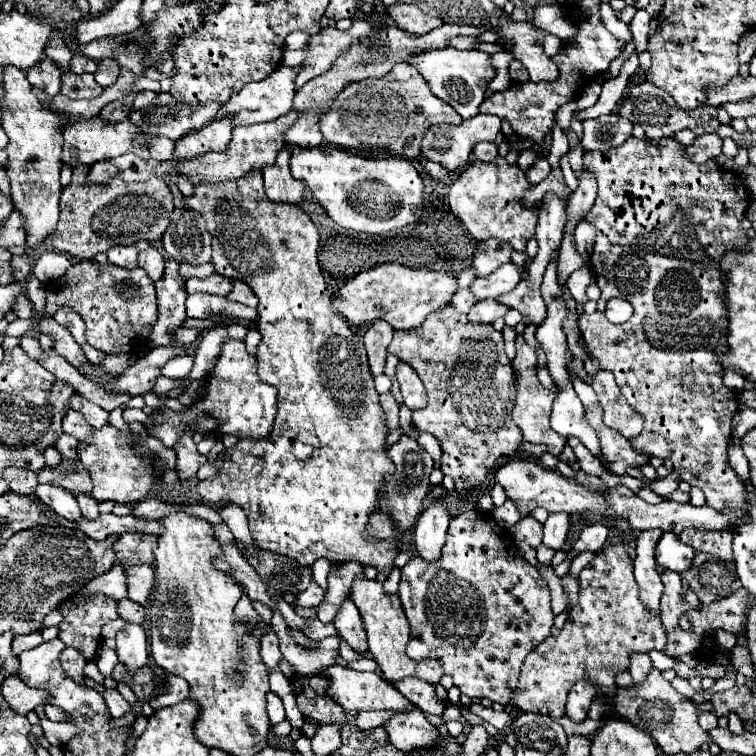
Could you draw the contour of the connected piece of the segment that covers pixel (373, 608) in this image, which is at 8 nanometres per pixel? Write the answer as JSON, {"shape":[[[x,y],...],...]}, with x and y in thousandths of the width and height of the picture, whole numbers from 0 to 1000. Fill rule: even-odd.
{"shape":[[[474,759],[466,770],[466,778],[463,778],[463,794],[474,802],[476,812],[479,812],[479,820],[481,820],[481,828],[484,828],[484,839],[487,839],[487,860],[492,862],[495,873],[500,876],[503,886],[508,889],[511,897],[516,897],[519,902],[529,899],[529,897],[537,897],[537,894],[550,894],[550,897],[561,897],[566,899],[569,905],[579,905],[582,897],[587,894],[587,886],[585,886],[585,878],[582,873],[571,873],[571,870],[563,870],[563,873],[542,873],[534,862],[537,852],[540,852],[540,820],[537,820],[537,812],[534,812],[534,804],[529,799],[529,791],[526,786],[511,786],[508,778],[505,778],[505,770],[500,767],[487,767],[479,759]]]}

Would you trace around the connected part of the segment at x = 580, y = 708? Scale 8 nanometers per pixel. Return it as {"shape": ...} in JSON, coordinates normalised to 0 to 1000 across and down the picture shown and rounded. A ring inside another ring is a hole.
{"shape":[[[780,899],[762,902],[757,915],[751,918],[751,931],[749,931],[751,950],[759,955],[772,952],[778,944],[778,937],[788,923],[791,923],[791,907],[786,902]]]}

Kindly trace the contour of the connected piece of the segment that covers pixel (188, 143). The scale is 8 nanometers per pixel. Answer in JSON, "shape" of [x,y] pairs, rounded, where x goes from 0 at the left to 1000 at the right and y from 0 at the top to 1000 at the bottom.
{"shape":[[[304,156],[283,159],[275,167],[257,172],[241,180],[233,188],[228,214],[246,214],[270,206],[272,201],[296,201],[307,183],[307,161]]]}

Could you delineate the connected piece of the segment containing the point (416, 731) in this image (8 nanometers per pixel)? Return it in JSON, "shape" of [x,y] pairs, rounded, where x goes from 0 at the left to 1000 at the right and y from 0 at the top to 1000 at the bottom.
{"shape":[[[556,937],[524,944],[508,963],[513,966],[516,981],[532,995],[545,995],[553,989],[574,989],[585,981],[579,960],[569,958]]]}

